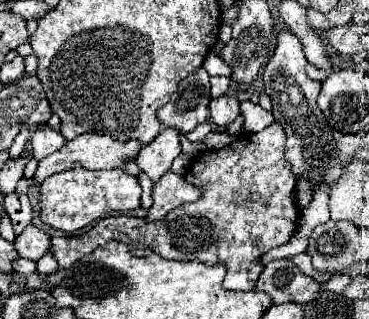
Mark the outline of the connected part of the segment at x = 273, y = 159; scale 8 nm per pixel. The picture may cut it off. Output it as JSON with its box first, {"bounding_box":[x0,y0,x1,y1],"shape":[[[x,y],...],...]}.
{"bounding_box":[51,121,297,291],"shape":[[[275,121],[269,127],[265,127],[259,133],[245,133],[237,137],[237,141],[225,149],[213,149],[203,151],[187,169],[185,179],[187,183],[193,183],[195,187],[201,187],[201,199],[197,203],[183,203],[183,207],[177,207],[169,213],[169,217],[159,219],[157,223],[135,219],[127,215],[109,215],[99,219],[87,233],[83,235],[61,235],[53,237],[51,251],[59,263],[59,267],[67,267],[75,261],[79,261],[83,255],[91,253],[95,247],[105,245],[107,241],[123,241],[131,247],[151,249],[159,253],[163,259],[175,259],[175,261],[201,261],[209,265],[225,265],[227,275],[223,279],[225,289],[233,291],[249,291],[255,289],[255,283],[263,271],[261,257],[279,245],[285,245],[289,237],[295,233],[297,225],[297,201],[295,201],[295,179],[291,173],[289,163],[283,157],[285,151],[285,131]]]}

